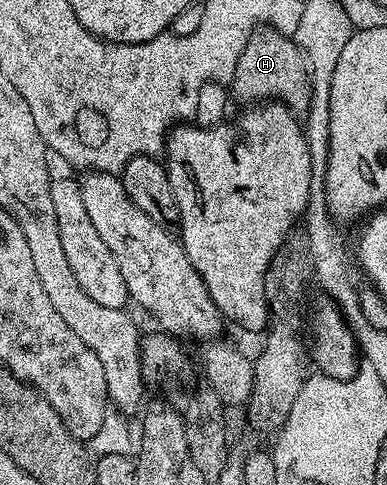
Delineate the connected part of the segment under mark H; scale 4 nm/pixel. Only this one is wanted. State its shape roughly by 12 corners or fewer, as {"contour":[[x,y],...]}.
{"contour":[[271,28],[251,35],[231,91],[306,112],[306,55]]}

